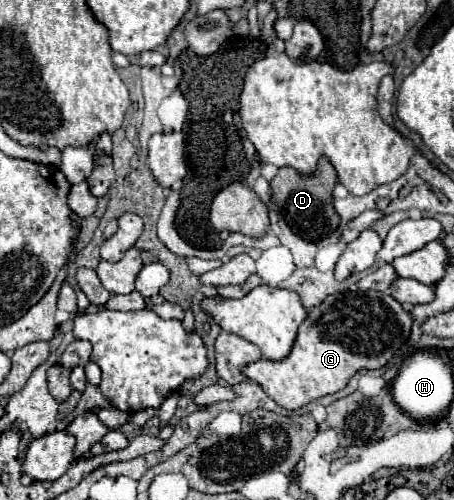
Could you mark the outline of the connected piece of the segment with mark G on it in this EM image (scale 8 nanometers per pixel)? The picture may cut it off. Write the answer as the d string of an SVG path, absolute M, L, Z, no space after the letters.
M353 291L349 293L349 301L347 295L331 295L307 313L299 325L293 349L285 359L259 359L245 365L243 375L257 381L283 409L299 409L323 395L345 389L359 369L381 369L405 343L409 331L411 315L389 291Z

